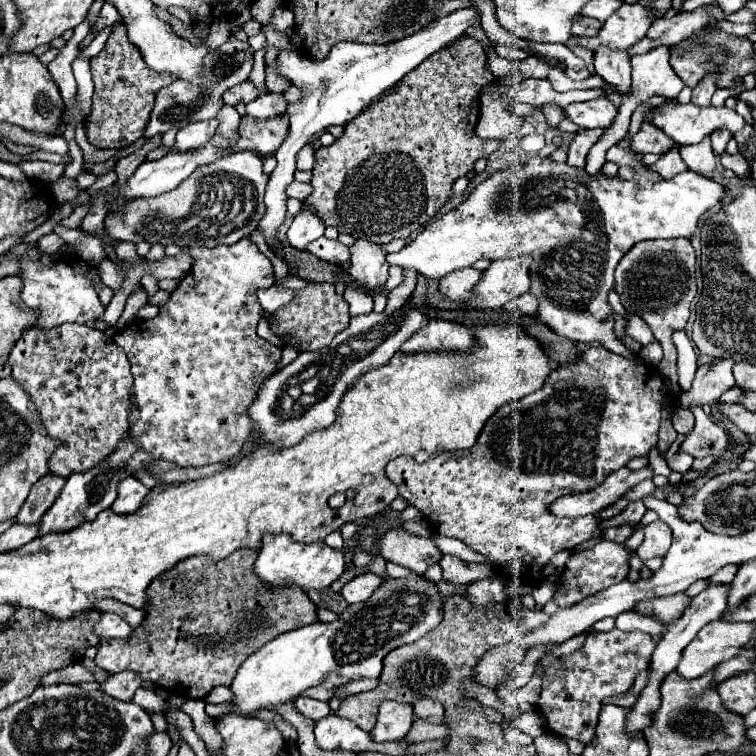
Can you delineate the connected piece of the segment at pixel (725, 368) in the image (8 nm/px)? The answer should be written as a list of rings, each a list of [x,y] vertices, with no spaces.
[[[713,359],[711,363],[697,367],[691,389],[681,393],[675,403],[679,409],[693,409],[697,405],[703,407],[703,405],[719,399],[731,387],[735,387],[733,361],[731,359]]]

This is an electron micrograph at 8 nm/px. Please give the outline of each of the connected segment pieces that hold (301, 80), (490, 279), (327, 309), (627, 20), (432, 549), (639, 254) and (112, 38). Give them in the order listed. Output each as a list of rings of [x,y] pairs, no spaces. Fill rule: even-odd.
[[[461,9],[455,13],[449,13],[441,19],[435,19],[427,29],[421,29],[419,33],[413,33],[401,41],[393,41],[387,45],[361,45],[361,43],[337,43],[329,57],[323,61],[313,61],[297,55],[295,51],[279,51],[275,61],[275,71],[289,79],[293,85],[299,85],[303,89],[303,101],[297,101],[295,105],[287,107],[289,115],[289,137],[285,143],[277,149],[277,167],[271,173],[271,179],[267,183],[265,193],[265,205],[267,213],[259,221],[259,227],[265,233],[267,245],[277,249],[279,241],[275,239],[277,227],[283,223],[287,209],[285,209],[285,187],[293,181],[295,173],[295,157],[301,151],[303,145],[309,143],[309,137],[331,127],[331,125],[345,125],[355,115],[361,113],[361,109],[371,103],[375,97],[379,97],[385,89],[393,87],[397,81],[401,81],[409,71],[413,71],[423,59],[451,43],[455,37],[463,35],[467,31],[467,25],[477,25],[477,13],[473,9]],[[467,17],[467,23],[465,23]]]
[[[511,257],[491,261],[489,269],[483,271],[481,281],[475,287],[477,299],[467,303],[473,309],[499,309],[531,287],[531,257]]]
[[[311,281],[303,289],[295,291],[295,297],[287,303],[287,307],[271,315],[269,327],[277,337],[283,339],[283,345],[293,343],[299,351],[319,351],[327,347],[337,333],[347,329],[349,319],[349,303],[335,291],[335,285]]]
[[[623,3],[621,9],[605,21],[603,29],[595,37],[577,37],[577,41],[591,51],[599,45],[609,45],[613,49],[629,49],[647,35],[655,19],[655,9],[647,9],[641,3]]]
[[[389,529],[381,537],[381,557],[385,561],[393,561],[401,567],[407,567],[419,575],[423,575],[433,559],[439,559],[441,551],[435,547],[431,537],[415,537],[405,529]]]
[[[657,239],[643,241],[635,245],[617,265],[615,271],[615,291],[621,297],[623,307],[629,313],[639,315],[651,327],[657,341],[663,345],[663,361],[659,363],[659,373],[665,381],[667,391],[675,397],[681,393],[679,375],[677,375],[677,353],[671,341],[675,329],[683,329],[689,319],[689,307],[695,297],[695,249],[689,239]]]
[[[117,23],[107,39],[105,49],[91,59],[91,71],[93,71],[93,109],[85,117],[87,125],[87,139],[97,149],[121,149],[131,143],[135,143],[149,119],[149,113],[155,103],[155,93],[173,83],[175,77],[169,73],[155,73],[151,71],[139,53],[135,45],[127,41],[127,31],[123,23]]]

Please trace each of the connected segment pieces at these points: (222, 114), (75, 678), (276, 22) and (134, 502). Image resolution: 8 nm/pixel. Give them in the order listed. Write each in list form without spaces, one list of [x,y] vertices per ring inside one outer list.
[[[221,105],[221,109],[219,109],[219,113],[215,115],[215,119],[219,121],[219,131],[217,131],[217,135],[227,137],[227,141],[231,141],[231,137],[235,137],[235,133],[239,133],[241,115],[235,111],[235,107]]]
[[[83,663],[67,665],[65,669],[57,669],[47,673],[41,679],[41,685],[57,685],[57,683],[81,683],[81,681],[95,681],[93,671],[89,671]]]
[[[277,7],[273,11],[273,17],[271,17],[271,25],[277,29],[277,31],[287,31],[293,27],[293,13],[287,9],[287,7]]]
[[[127,477],[119,483],[119,495],[113,503],[113,509],[115,513],[135,513],[141,505],[143,505],[143,499],[147,497],[147,493],[151,491],[149,487],[145,487],[139,479],[135,477]]]

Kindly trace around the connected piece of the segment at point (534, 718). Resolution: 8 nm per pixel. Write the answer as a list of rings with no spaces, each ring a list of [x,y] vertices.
[[[537,711],[521,713],[519,719],[515,721],[515,725],[517,725],[517,729],[521,729],[523,733],[527,733],[531,737],[537,737],[539,733],[543,733],[543,717]]]

